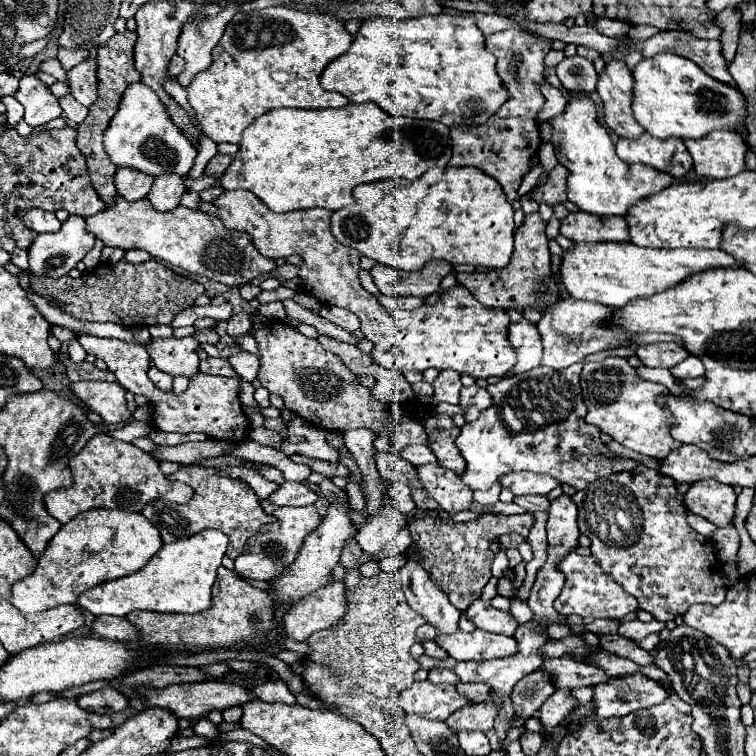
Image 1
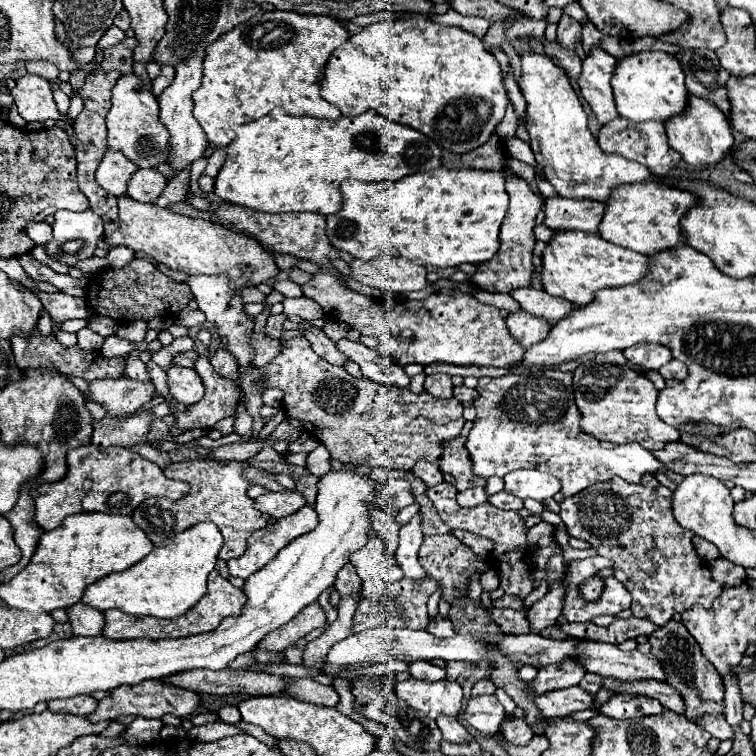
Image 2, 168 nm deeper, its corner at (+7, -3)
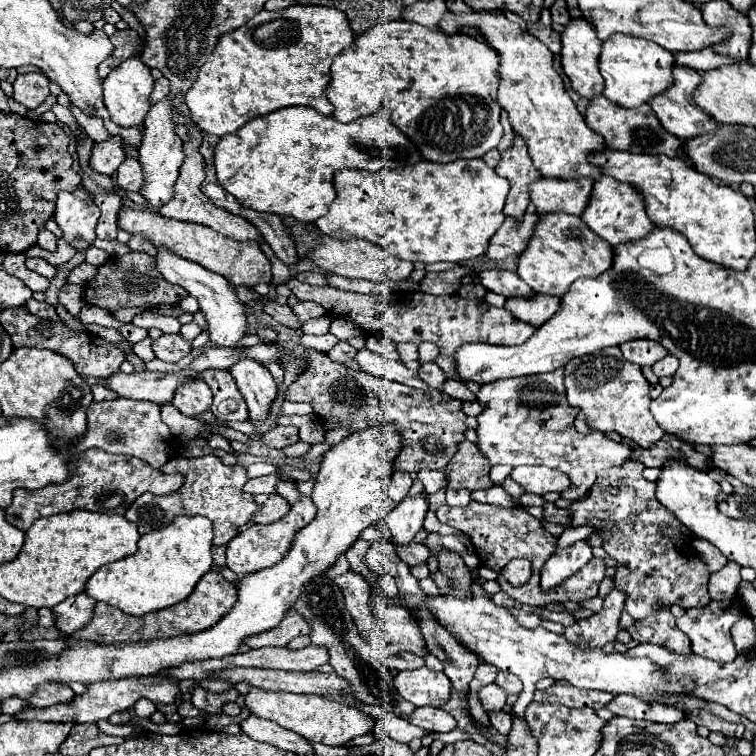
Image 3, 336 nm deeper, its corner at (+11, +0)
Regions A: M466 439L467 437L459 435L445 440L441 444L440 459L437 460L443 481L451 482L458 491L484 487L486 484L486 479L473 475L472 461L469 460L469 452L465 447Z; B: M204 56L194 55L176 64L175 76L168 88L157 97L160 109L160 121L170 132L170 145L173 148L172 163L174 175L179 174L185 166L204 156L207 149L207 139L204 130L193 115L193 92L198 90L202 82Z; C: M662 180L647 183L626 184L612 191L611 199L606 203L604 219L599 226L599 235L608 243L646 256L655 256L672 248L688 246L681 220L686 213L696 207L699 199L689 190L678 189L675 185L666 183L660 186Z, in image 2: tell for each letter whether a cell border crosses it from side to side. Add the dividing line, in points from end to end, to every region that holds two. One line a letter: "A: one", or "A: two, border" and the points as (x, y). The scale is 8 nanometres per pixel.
A: one
B: one
C: one

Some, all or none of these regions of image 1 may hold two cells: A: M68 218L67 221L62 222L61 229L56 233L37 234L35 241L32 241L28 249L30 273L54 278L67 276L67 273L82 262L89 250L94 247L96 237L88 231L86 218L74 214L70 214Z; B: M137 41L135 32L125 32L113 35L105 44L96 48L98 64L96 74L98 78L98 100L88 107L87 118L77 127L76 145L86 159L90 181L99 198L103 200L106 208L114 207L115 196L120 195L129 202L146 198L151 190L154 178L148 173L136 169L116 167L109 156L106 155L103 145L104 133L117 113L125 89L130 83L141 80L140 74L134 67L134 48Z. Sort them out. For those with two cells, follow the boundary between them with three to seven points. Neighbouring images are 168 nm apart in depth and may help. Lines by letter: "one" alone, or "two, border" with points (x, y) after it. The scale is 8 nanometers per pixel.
A: one
B: two, border (117, 167), (112, 176), (112, 183), (118, 193)

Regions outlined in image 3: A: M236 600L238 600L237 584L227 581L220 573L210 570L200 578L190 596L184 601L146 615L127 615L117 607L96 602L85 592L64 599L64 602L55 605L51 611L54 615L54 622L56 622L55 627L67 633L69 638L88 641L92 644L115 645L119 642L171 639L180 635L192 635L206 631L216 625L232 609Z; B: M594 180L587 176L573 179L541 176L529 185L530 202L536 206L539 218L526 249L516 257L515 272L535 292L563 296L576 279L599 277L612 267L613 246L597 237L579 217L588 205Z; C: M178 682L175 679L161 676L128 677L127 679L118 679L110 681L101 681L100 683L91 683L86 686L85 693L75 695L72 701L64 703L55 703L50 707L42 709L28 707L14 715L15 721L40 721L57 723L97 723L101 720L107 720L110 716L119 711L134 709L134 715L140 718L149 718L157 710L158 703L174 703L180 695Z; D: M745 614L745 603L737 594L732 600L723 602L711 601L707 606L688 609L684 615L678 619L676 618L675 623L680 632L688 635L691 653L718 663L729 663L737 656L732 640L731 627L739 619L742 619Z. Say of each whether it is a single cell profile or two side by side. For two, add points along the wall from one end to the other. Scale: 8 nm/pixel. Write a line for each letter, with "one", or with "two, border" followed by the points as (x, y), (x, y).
A: two, border (96, 602), (93, 606), (91, 618), (81, 628), (68, 635)
B: two, border (539, 214), (559, 210), (578, 216)
C: two, border (155, 704), (148, 698), (142, 697), (133, 706)
D: one

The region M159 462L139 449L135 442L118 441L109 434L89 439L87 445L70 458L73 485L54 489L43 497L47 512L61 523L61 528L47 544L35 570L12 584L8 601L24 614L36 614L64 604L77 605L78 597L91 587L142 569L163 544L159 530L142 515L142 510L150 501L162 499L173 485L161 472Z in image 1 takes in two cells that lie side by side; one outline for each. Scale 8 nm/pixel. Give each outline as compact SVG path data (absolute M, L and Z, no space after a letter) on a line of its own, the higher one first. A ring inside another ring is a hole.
M109 434L94 435L87 445L70 458L73 485L58 488L43 497L51 517L64 524L90 509L109 508L142 512L150 501L162 499L171 489L172 480L161 472L159 460L138 448L137 443L113 439Z
M109 508L83 511L61 524L35 570L12 584L8 601L24 614L36 614L64 604L77 605L78 597L91 587L142 569L162 544L159 530L142 512Z

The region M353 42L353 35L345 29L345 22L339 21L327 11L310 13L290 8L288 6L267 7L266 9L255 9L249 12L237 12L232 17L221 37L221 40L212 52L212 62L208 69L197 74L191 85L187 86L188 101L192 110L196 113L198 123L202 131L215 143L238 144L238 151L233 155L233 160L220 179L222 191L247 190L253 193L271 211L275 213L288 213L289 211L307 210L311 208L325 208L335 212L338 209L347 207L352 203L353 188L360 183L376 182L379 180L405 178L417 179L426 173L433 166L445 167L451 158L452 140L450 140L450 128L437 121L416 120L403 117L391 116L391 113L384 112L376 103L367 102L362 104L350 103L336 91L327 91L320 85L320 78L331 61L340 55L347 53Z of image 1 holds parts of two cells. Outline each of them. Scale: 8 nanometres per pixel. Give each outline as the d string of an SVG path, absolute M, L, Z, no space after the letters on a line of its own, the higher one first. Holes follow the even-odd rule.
M283 5L237 12L213 49L211 65L186 88L202 131L217 144L238 144L245 128L273 109L345 107L347 97L323 89L320 78L331 61L347 53L351 42L345 22L327 11L306 13Z
M348 103L339 109L281 107L257 117L245 128L238 151L220 179L222 191L247 190L271 211L325 208L335 212L352 203L353 188L360 183L405 178L417 179L433 166L445 167L451 158L450 128L437 121L391 116L376 103Z

